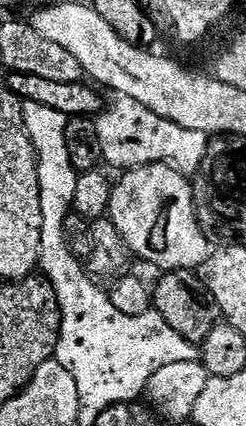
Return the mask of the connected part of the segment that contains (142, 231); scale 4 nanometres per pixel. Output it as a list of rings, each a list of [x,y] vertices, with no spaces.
[[[150,164],[144,168],[132,168],[122,173],[119,184],[111,189],[109,218],[117,226],[117,234],[129,246],[132,257],[156,264],[159,270],[197,270],[211,257],[213,244],[202,232],[196,216],[192,181],[168,164]]]

